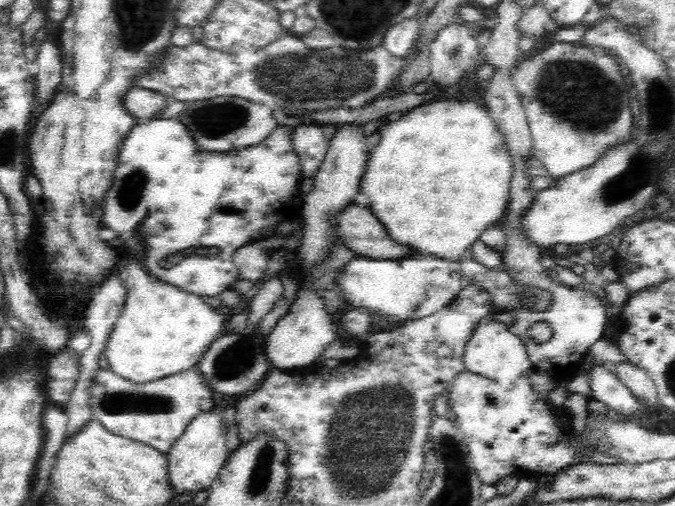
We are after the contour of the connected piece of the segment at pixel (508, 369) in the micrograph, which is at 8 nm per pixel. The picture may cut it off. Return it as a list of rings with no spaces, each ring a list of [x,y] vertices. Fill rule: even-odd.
[[[490,316],[480,320],[476,330],[472,332],[472,338],[468,340],[466,352],[464,352],[464,366],[466,366],[466,372],[486,376],[502,386],[516,384],[520,376],[528,376],[528,372],[532,372],[532,362],[522,338],[518,338],[506,324],[492,320]]]

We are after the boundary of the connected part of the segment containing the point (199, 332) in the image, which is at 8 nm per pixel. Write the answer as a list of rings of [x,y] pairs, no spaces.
[[[138,236],[128,238],[126,246],[132,250],[132,258],[120,274],[122,280],[126,280],[124,286],[128,290],[128,298],[122,316],[114,324],[106,342],[104,356],[110,362],[110,370],[138,384],[192,370],[200,362],[202,354],[224,336],[222,332],[228,324],[230,312],[210,308],[202,296],[194,296],[174,284],[160,282],[150,276],[148,270],[144,270],[144,258],[140,258],[140,254],[144,256],[144,248]]]

